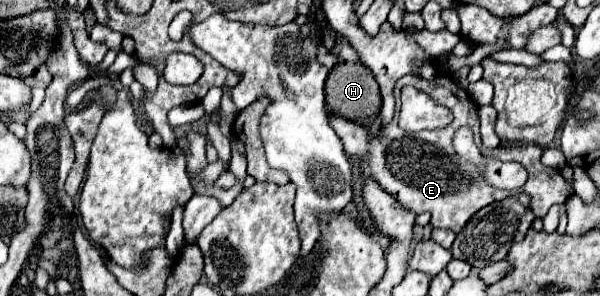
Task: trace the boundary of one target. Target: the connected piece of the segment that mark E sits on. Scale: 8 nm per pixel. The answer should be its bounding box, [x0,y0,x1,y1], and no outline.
[330,72,516,232]

